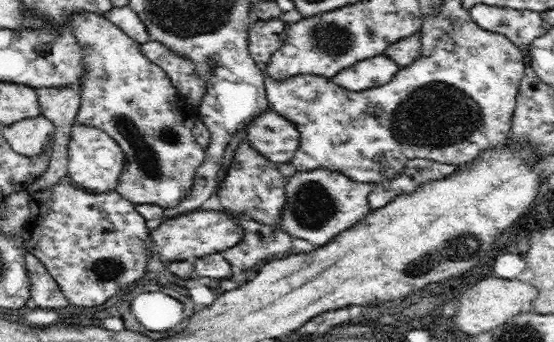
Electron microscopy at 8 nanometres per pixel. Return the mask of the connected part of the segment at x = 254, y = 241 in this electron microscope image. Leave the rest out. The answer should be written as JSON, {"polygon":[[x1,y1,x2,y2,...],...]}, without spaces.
{"polygon":[[246,214,237,217,237,223,243,231,242,239,223,253,231,267,250,269,260,261,282,259,286,253,294,253,293,238,278,225,264,225]]}

